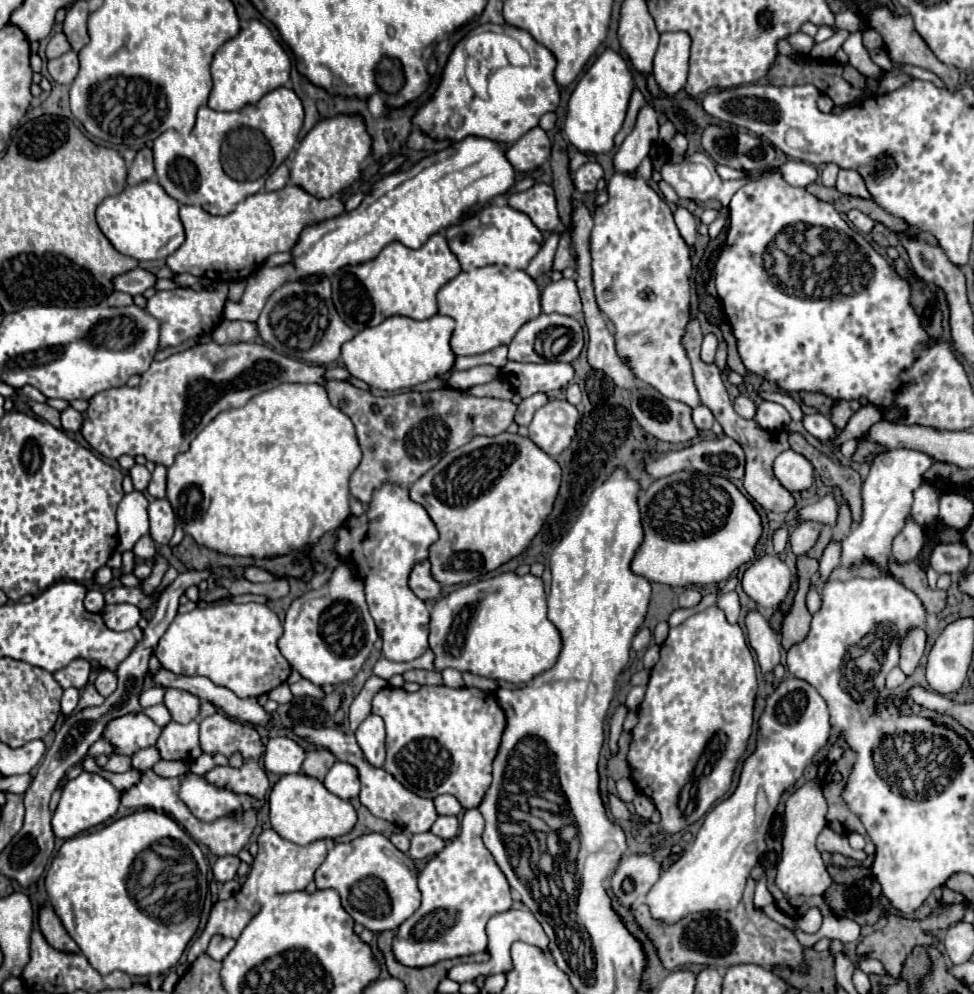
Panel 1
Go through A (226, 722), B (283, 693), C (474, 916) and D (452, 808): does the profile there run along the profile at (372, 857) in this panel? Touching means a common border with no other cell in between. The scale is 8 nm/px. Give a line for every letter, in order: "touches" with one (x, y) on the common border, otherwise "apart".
A: apart
B: apart
C: touches (419, 904)
D: apart

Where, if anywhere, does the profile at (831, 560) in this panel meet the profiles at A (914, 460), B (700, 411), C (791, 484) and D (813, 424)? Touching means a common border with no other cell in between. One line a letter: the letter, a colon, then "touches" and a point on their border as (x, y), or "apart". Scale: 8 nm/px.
A: touches (840, 552)
B: apart
C: apart
D: apart

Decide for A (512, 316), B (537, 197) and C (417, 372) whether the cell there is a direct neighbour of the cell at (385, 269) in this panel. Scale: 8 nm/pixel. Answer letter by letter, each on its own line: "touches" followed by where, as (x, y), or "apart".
A: touches (442, 286)
B: apart
C: touches (396, 314)

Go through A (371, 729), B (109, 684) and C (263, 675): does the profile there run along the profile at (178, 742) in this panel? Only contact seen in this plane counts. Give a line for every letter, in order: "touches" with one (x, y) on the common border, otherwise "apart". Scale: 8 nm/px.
A: apart
B: apart
C: apart

